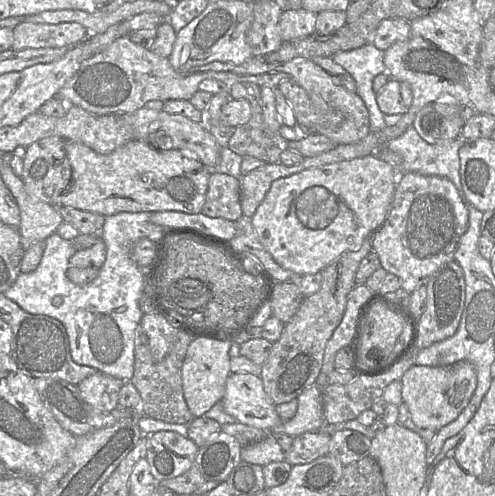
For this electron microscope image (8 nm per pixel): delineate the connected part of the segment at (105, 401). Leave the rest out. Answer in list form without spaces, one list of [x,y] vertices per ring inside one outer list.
[[[97,371],[78,385],[82,398],[99,412],[110,412],[117,407],[119,393],[124,381]]]

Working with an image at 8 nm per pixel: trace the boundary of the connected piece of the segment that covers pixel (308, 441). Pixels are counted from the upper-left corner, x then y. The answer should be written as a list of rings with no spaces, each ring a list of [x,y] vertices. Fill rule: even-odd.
[[[310,431],[293,437],[284,460],[291,466],[310,463],[328,454],[330,439],[331,435],[326,431]]]

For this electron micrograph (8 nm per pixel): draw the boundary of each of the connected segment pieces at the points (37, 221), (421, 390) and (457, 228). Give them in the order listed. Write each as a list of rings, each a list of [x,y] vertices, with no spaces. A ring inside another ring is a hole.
[[[1,154],[1,175],[20,209],[19,233],[23,251],[57,233],[63,222],[57,206],[40,201],[26,190],[22,178],[12,169],[11,155]]]
[[[460,360],[447,366],[413,365],[402,377],[402,401],[408,407],[412,421],[420,428],[438,431],[454,421],[468,405],[476,389],[474,365]]]
[[[401,173],[394,193],[394,200],[384,223],[372,234],[372,251],[379,257],[381,266],[396,275],[401,287],[411,294],[446,263],[454,260],[459,239],[469,224],[468,208],[457,188],[448,178],[426,176],[419,173]]]

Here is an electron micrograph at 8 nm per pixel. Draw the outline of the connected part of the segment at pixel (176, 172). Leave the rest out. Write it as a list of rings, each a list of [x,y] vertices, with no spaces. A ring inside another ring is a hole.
[[[65,140],[72,177],[57,206],[101,214],[105,217],[121,212],[178,211],[201,213],[208,189],[210,169],[194,156],[177,149],[159,150],[146,140],[131,140],[102,155],[88,146]]]

